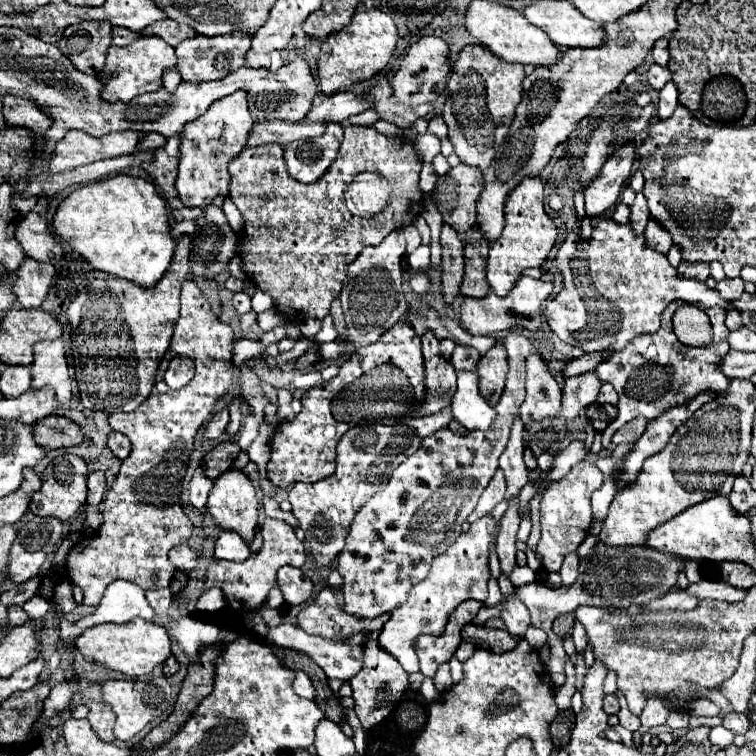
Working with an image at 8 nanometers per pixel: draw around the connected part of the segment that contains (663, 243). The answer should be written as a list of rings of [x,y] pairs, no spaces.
[[[649,218],[647,222],[647,228],[645,228],[645,240],[647,240],[647,246],[667,254],[669,248],[673,246],[673,240],[671,240],[671,234],[653,218]]]

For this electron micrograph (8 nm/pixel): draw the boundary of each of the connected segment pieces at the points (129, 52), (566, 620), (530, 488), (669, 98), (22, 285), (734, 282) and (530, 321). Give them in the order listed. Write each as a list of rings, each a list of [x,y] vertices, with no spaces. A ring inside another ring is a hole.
[[[139,36],[129,46],[111,46],[107,52],[107,64],[99,74],[103,82],[103,98],[109,102],[131,102],[135,96],[155,92],[161,88],[161,76],[165,68],[173,68],[177,62],[173,46],[157,36]]]
[[[573,612],[557,616],[557,618],[555,618],[555,622],[553,622],[553,630],[555,630],[555,634],[557,634],[557,636],[563,636],[565,632],[571,632],[573,620],[575,620],[575,614],[573,614]]]
[[[529,482],[529,484],[525,484],[523,486],[523,490],[521,490],[521,506],[519,506],[519,512],[523,514],[523,510],[525,510],[525,506],[527,506],[527,502],[535,496],[535,492],[537,492],[537,486],[535,486],[535,482]]]
[[[667,82],[665,88],[659,92],[659,104],[657,104],[657,116],[659,118],[669,118],[677,106],[679,90],[673,86],[673,82]]]
[[[27,256],[21,270],[17,270],[17,280],[13,284],[13,292],[17,294],[21,306],[37,308],[47,296],[53,274],[55,268],[51,264],[43,264]]]
[[[725,278],[717,282],[717,290],[725,300],[737,300],[743,294],[743,278]]]
[[[521,276],[505,298],[493,294],[493,290],[489,290],[489,294],[481,300],[463,296],[463,302],[459,306],[459,320],[463,328],[471,334],[493,334],[493,332],[511,330],[511,328],[539,330],[543,328],[543,312],[541,312],[543,302],[551,296],[551,290],[553,290],[551,282],[541,282],[541,280]]]

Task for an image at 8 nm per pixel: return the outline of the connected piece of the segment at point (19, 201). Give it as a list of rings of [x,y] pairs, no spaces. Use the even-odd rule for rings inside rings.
[[[17,197],[12,200],[12,204],[21,216],[25,216],[25,214],[29,214],[29,210],[33,210],[33,206],[37,204],[37,200],[35,198]]]

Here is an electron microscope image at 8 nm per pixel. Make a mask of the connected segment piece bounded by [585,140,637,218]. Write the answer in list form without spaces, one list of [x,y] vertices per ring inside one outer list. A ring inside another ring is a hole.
[[[633,140],[623,142],[615,150],[615,154],[605,162],[601,174],[585,190],[585,210],[589,218],[601,216],[607,208],[611,208],[617,202],[625,180],[631,176],[635,150],[637,150],[637,144]]]

